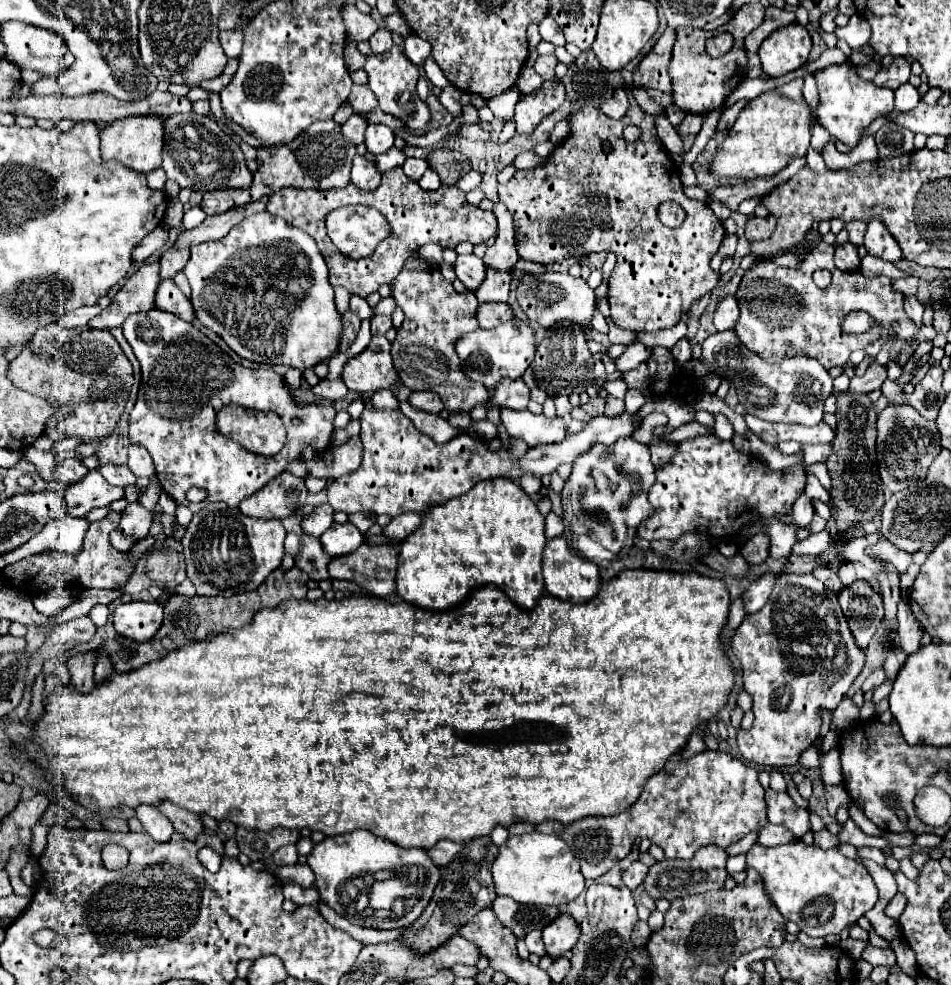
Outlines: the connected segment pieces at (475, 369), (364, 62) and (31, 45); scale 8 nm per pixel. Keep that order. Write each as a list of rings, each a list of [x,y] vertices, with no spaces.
[[[517,318],[501,324],[501,328],[493,328],[493,330],[479,328],[475,332],[469,332],[457,342],[457,354],[463,364],[463,372],[471,380],[483,382],[489,390],[495,388],[503,378],[509,378],[509,380],[521,378],[527,366],[533,362],[535,350],[537,350],[535,330]]]
[[[349,40],[345,44],[345,64],[350,73],[359,69],[365,70],[369,76],[369,88],[377,96],[379,108],[387,114],[393,114],[405,122],[409,130],[423,130],[431,120],[429,106],[419,98],[415,86],[419,78],[419,68],[405,58],[399,46],[393,46],[385,54],[369,54],[364,56],[357,49],[357,42]]]
[[[11,20],[1,26],[1,40],[5,44],[5,58],[15,66],[55,78],[64,72],[61,62],[68,48],[65,38],[57,36],[57,32]]]

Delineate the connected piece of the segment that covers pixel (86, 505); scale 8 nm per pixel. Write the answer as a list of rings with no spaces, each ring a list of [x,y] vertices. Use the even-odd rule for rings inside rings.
[[[91,470],[83,480],[71,484],[65,492],[67,510],[71,516],[83,518],[89,510],[109,506],[113,500],[123,498],[123,488],[111,486],[97,470]]]

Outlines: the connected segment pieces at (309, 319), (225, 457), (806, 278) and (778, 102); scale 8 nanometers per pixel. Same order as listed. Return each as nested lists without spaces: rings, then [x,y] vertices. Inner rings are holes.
[[[269,212],[253,214],[241,224],[233,226],[225,238],[193,246],[191,258],[183,272],[191,286],[191,304],[195,308],[197,320],[205,328],[219,334],[227,346],[245,360],[261,364],[283,364],[305,370],[329,360],[341,346],[343,322],[333,300],[333,286],[329,284],[327,264],[315,240],[279,216]],[[269,256],[277,258],[273,262],[285,264],[271,268],[267,266],[271,262],[267,260]]]
[[[155,308],[145,314],[129,316],[123,324],[123,334],[143,372],[139,396],[129,416],[129,440],[151,454],[161,488],[193,514],[211,502],[237,506],[243,498],[255,494],[269,480],[285,472],[289,462],[323,458],[329,450],[337,414],[333,406],[297,406],[281,374],[267,368],[251,370],[237,364],[193,324]],[[225,404],[273,410],[279,414],[287,428],[287,444],[283,450],[275,456],[257,456],[241,444],[221,436],[215,426],[215,416]],[[295,418],[301,422],[295,424]],[[191,486],[203,488],[207,498],[199,504],[191,504],[185,496]]]
[[[819,242],[817,248],[811,248],[807,258],[795,268],[783,268],[767,260],[753,264],[749,270],[745,270],[735,298],[741,310],[741,316],[735,324],[735,334],[767,364],[805,354],[819,360],[821,366],[829,370],[833,366],[845,366],[849,362],[849,354],[853,350],[865,348],[865,344],[875,340],[875,336],[877,340],[885,340],[891,324],[897,326],[897,352],[917,334],[917,326],[903,310],[903,294],[891,288],[891,278],[865,278],[859,270],[841,272],[833,262],[833,246],[825,242]],[[815,268],[827,268],[833,274],[833,282],[827,288],[815,286],[811,278]],[[859,310],[867,312],[875,320],[875,326],[863,334],[843,332],[843,318],[849,312]]]
[[[803,78],[753,98],[729,128],[725,142],[717,148],[709,172],[727,180],[751,180],[773,176],[795,158],[803,158],[811,138],[811,110],[803,98]]]

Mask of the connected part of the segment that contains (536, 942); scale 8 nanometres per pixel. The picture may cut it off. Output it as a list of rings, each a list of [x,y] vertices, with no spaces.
[[[533,930],[525,936],[525,944],[527,944],[527,950],[529,952],[535,952],[539,956],[545,956],[545,946],[541,942],[541,932],[539,930]]]

